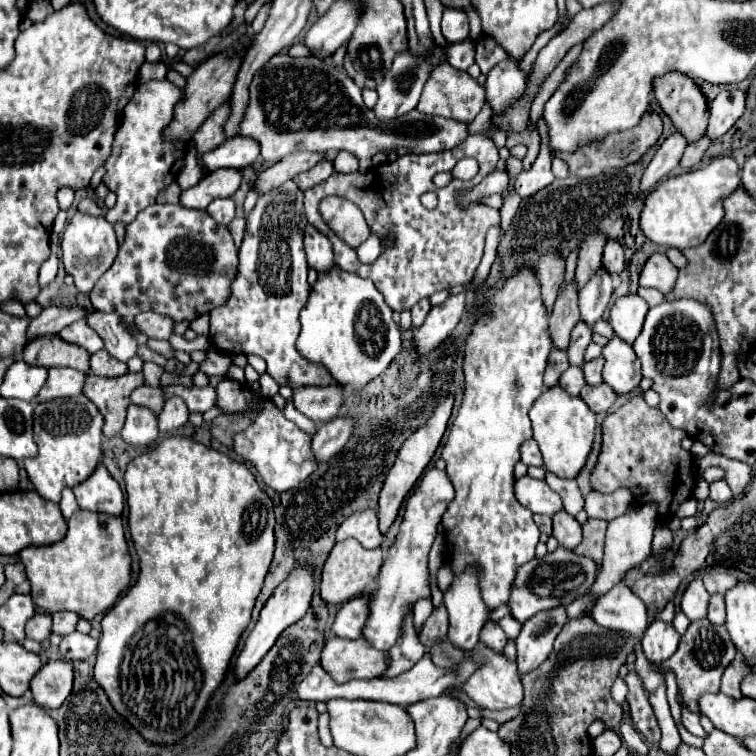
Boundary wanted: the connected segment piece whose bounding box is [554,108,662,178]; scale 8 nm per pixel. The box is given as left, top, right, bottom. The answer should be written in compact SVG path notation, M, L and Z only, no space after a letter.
M650 108L638 126L634 126L632 130L624 130L624 132L614 132L614 134L608 134L604 140L600 142L588 142L588 144L582 144L578 146L578 150L574 152L556 152L554 158L560 158L568 164L568 170L578 176L578 178L592 178L592 176L598 176L602 174L604 170L608 168L622 168L626 164L632 164L636 160L642 158L642 154L660 138L662 134L662 120L660 116Z

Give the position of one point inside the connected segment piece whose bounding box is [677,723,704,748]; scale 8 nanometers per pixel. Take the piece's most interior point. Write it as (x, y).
(688, 738)

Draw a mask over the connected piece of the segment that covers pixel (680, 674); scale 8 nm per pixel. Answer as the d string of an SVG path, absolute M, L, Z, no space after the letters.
M694 620L690 622L686 634L680 638L680 646L674 652L674 656L658 664L650 662L650 666L658 670L662 676L666 676L666 672L674 672L684 706L690 712L700 712L698 698L706 692L718 692L722 672L734 660L734 656L736 656L736 648L732 646L732 640L724 626L712 626L708 620Z

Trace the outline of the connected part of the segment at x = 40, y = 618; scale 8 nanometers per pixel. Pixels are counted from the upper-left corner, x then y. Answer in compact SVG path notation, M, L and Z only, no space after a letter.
M38 612L36 616L32 616L28 620L28 626L26 626L26 638L32 638L36 642L42 642L46 638L50 638L52 634L52 618L48 614L42 614Z

